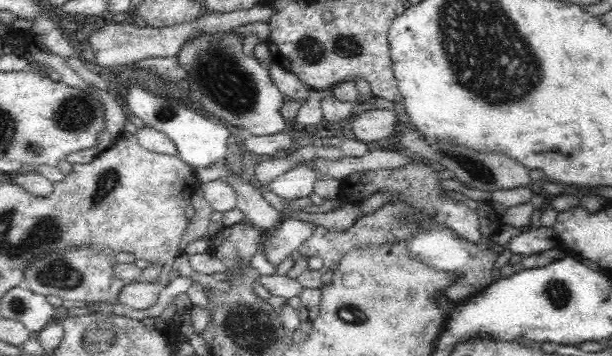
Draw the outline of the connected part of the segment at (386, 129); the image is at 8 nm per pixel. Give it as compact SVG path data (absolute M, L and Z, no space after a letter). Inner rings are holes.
M369 110L353 117L351 132L353 139L376 146L381 138L391 137L395 124L397 124L397 118L394 111Z

